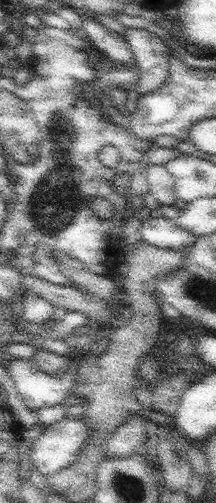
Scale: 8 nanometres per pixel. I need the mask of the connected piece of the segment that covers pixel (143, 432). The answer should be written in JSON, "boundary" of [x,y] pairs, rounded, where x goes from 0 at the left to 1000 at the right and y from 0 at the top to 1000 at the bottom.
{"boundary":[[[606,821],[500,879],[486,909],[569,911],[639,899],[685,873],[681,851],[662,833]]]}

